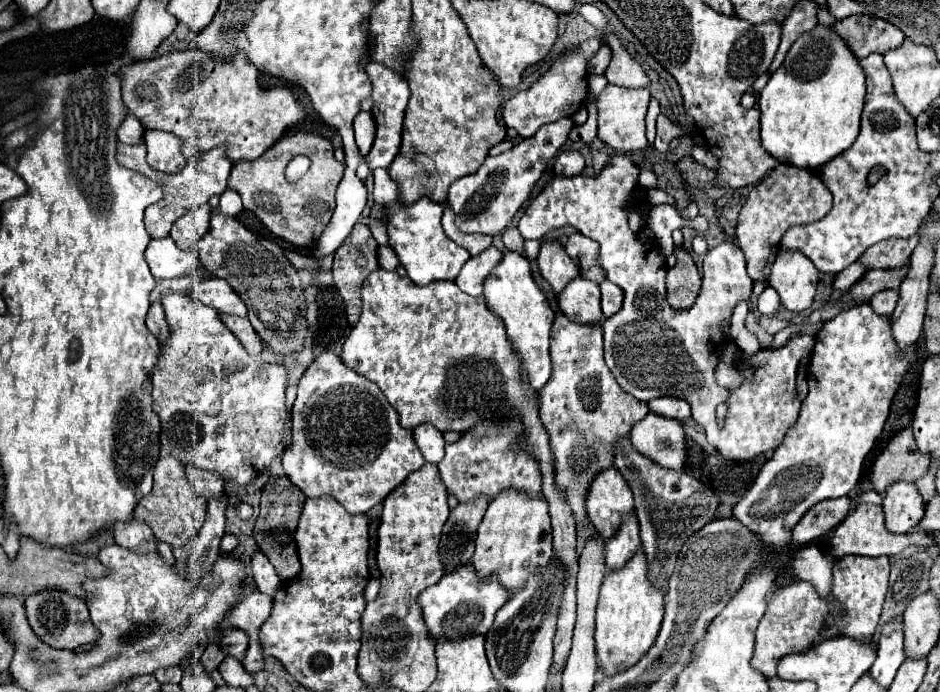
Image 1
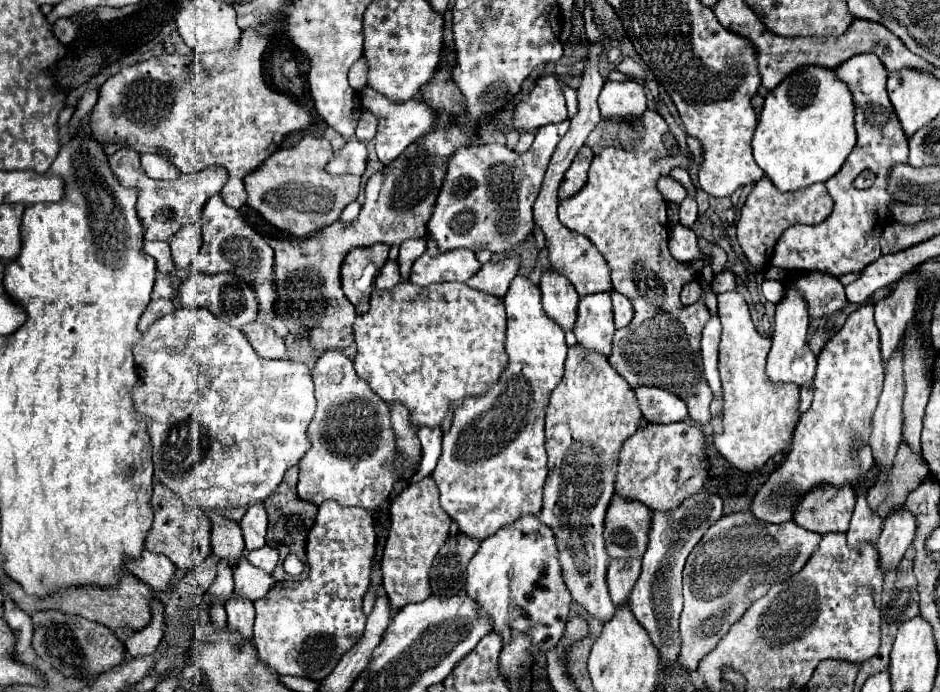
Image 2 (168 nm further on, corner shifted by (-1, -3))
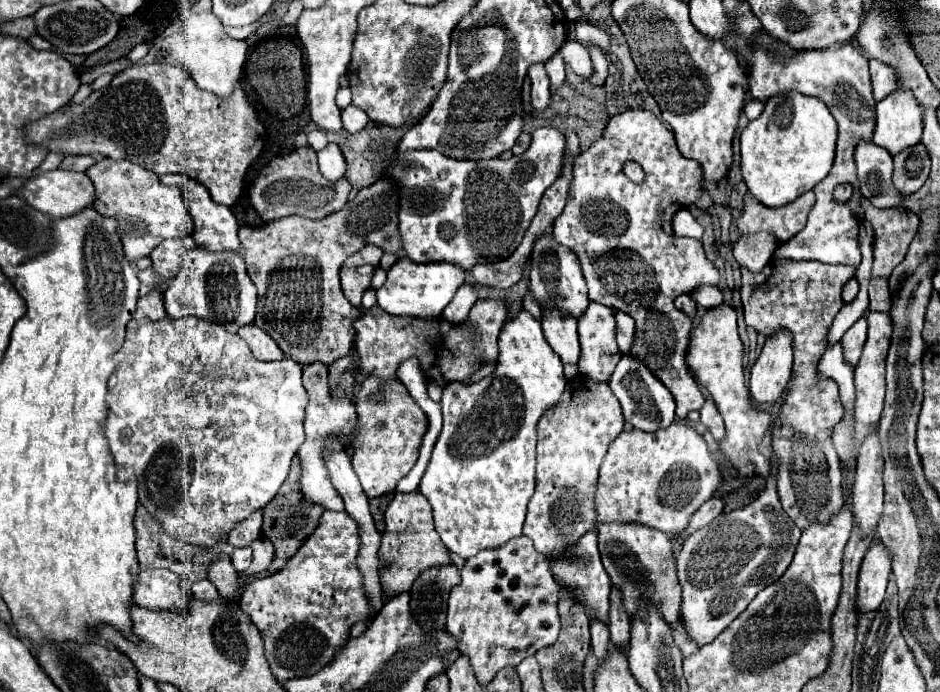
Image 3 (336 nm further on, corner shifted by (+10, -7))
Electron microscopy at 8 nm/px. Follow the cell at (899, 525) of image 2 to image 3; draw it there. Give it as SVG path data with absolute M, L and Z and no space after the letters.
M876 542L866 552L858 576L858 612L874 612L884 600L892 558L884 544Z

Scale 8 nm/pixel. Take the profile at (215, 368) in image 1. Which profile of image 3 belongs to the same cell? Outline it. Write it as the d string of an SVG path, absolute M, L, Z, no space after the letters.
M184 316L178 320L164 318L158 322L142 324L136 334L124 340L122 348L114 354L114 360L116 368L108 380L108 416L104 420L104 436L114 456L116 480L128 482L130 478L134 478L138 482L138 504L144 506L150 516L154 516L162 532L170 534L178 542L210 548L220 540L226 540L226 536L238 522L248 518L254 510L262 510L278 494L278 488L290 472L290 462L304 442L302 422L308 394L302 386L302 366L290 358L282 358L278 362L260 362L252 356L248 344L244 344L238 334L232 334L218 324L210 324L196 316Z

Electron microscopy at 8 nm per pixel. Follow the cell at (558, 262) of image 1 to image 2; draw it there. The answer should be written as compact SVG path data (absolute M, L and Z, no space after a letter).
M547 268L541 274L539 282L541 294L543 294L543 308L549 318L553 318L563 330L571 330L577 318L577 290L565 276L557 276L551 268Z

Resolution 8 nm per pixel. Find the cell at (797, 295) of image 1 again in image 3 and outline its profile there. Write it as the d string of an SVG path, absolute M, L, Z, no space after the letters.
M786 332L776 334L770 338L768 344L764 344L760 358L750 370L750 394L758 404L776 404L786 390L792 374L792 338Z

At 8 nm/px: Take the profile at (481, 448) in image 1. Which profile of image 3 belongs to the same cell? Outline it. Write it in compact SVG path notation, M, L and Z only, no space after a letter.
M518 312L516 318L508 320L498 338L498 368L492 376L478 384L446 384L442 390L442 414L444 428L434 446L432 460L420 482L420 492L428 498L434 510L436 530L450 552L468 560L480 550L498 548L504 542L522 534L526 504L534 494L534 464L536 464L536 424L546 410L558 404L566 376L562 362L546 342L540 322L528 312Z

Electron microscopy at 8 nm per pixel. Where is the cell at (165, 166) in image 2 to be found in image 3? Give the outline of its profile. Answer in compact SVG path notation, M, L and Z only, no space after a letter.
M166 174L166 176L160 176L160 182L164 186L180 186L182 188L182 194L184 194L184 200L188 204L188 210L194 218L194 240L198 246L206 248L206 250L234 250L234 252L240 252L240 240L238 240L238 222L236 222L236 216L232 214L232 210L224 204L216 204L212 198L210 198L210 192L198 184L196 180L190 180L188 176L182 176L182 174Z

